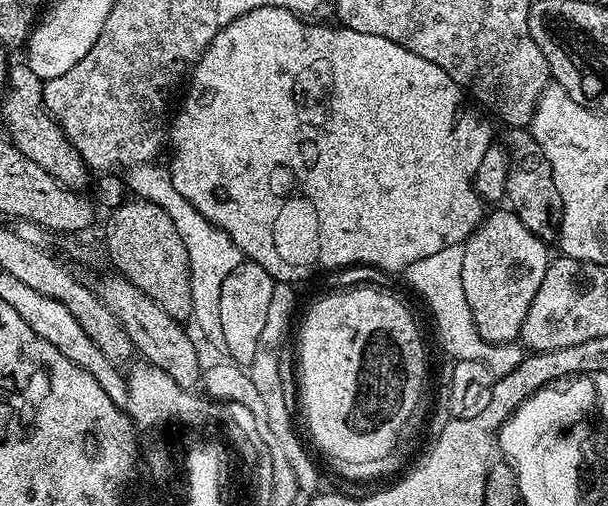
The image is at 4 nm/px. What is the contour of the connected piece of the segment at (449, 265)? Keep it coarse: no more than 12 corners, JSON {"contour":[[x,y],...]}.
{"contour":[[463,245],[410,264],[443,353],[514,372],[519,345],[487,342],[462,289]]}

